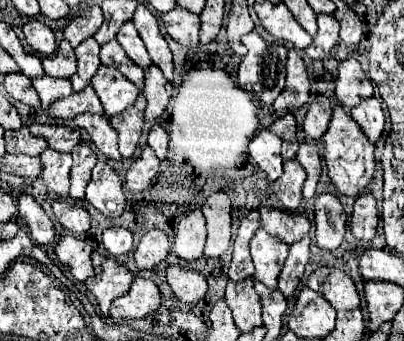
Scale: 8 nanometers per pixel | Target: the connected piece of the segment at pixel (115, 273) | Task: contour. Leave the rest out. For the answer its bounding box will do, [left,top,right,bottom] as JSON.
[85,251,135,317]

